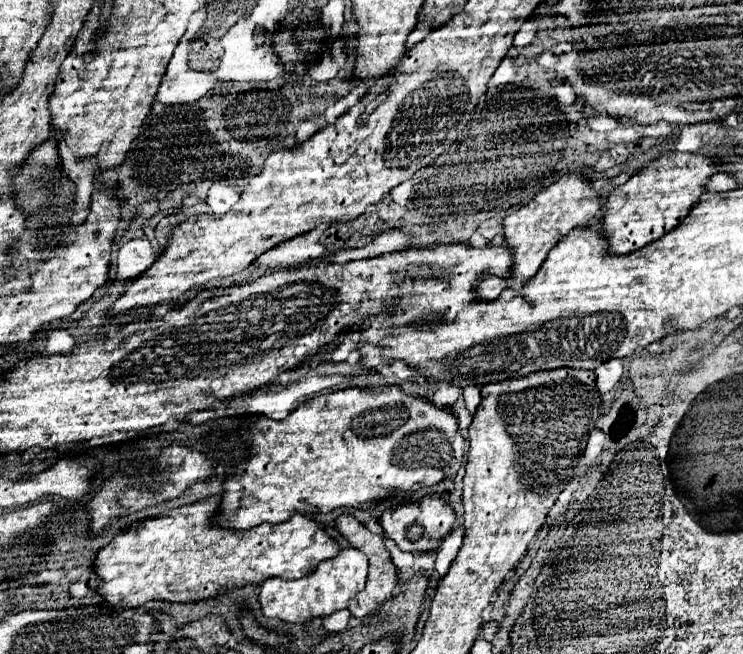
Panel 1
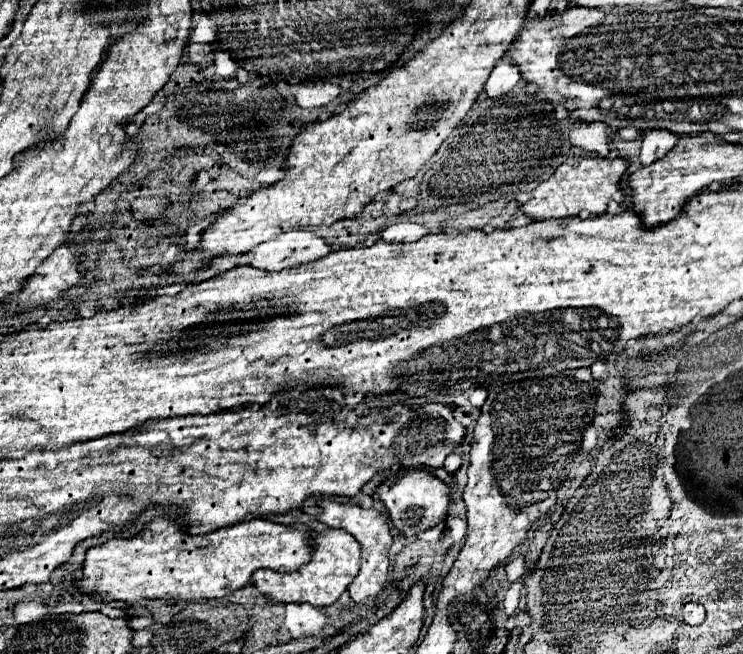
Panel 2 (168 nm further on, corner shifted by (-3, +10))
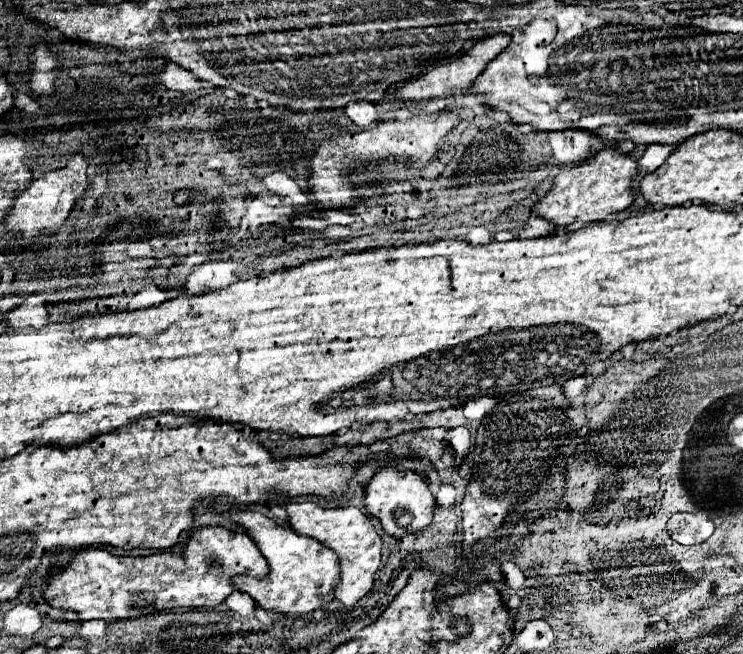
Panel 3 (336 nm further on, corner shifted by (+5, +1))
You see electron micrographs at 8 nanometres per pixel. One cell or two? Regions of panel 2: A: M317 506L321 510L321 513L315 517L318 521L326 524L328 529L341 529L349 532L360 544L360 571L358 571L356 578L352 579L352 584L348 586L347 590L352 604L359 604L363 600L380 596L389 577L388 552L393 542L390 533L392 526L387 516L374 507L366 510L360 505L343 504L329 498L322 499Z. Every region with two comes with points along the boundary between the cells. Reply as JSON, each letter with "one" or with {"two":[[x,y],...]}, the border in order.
{"A":"one"}

